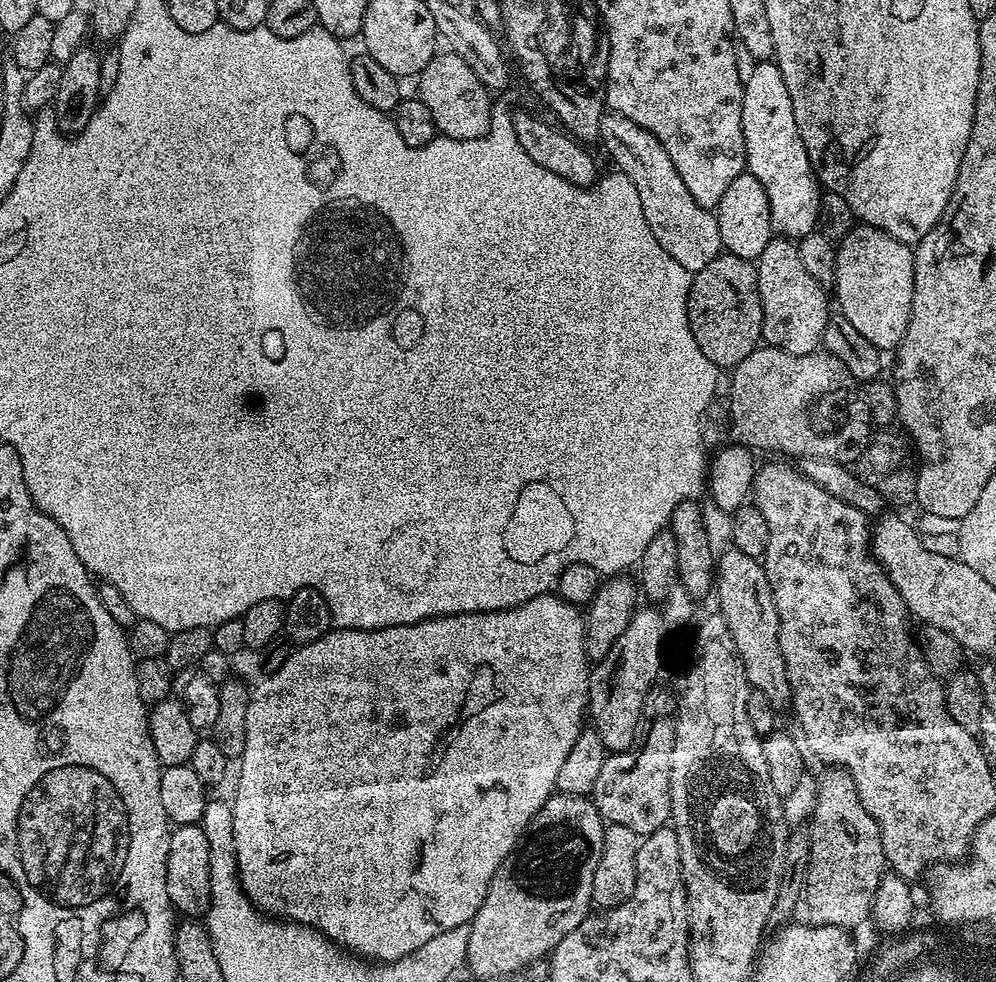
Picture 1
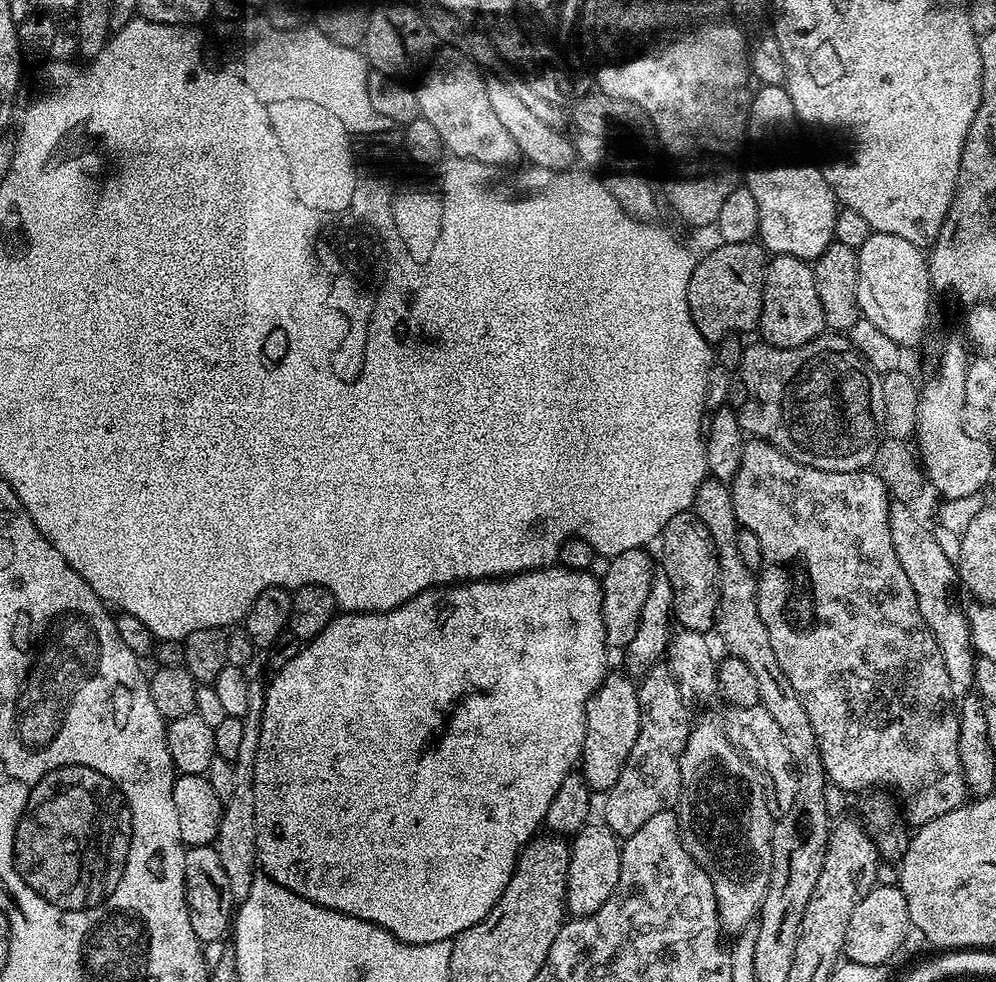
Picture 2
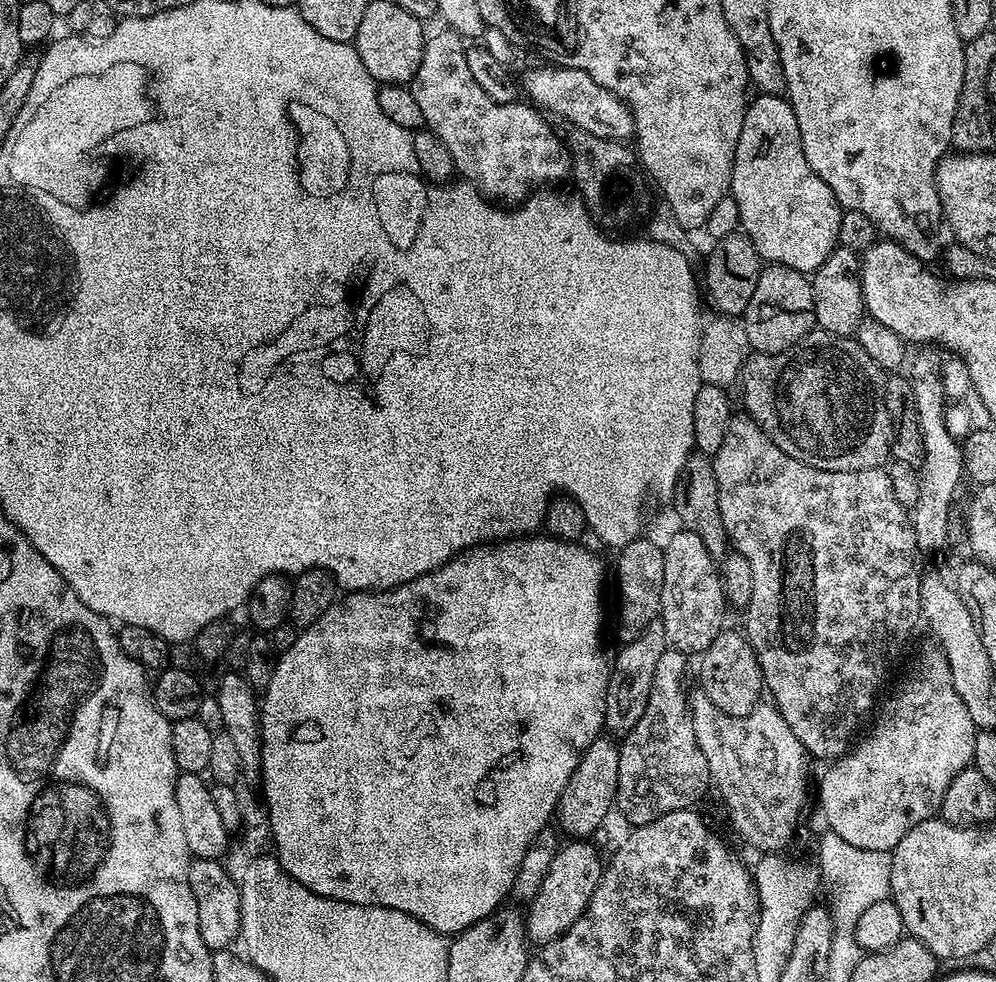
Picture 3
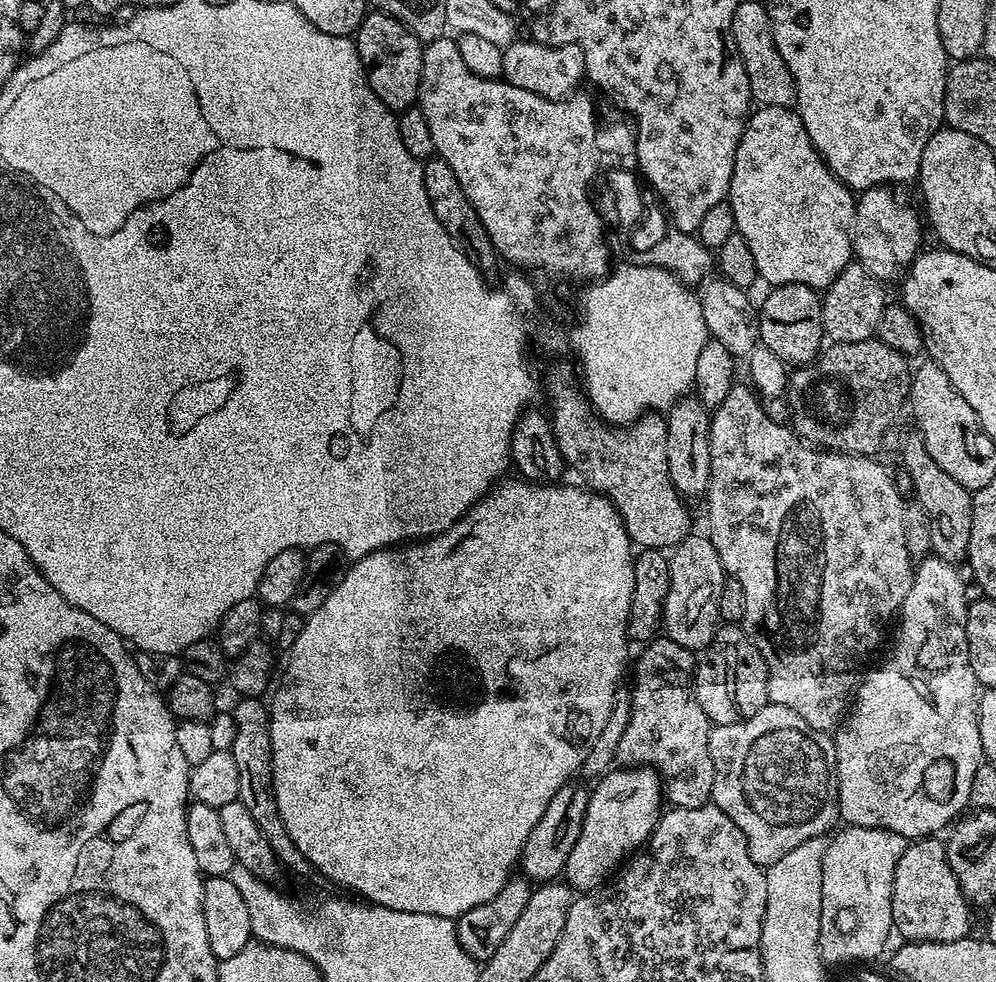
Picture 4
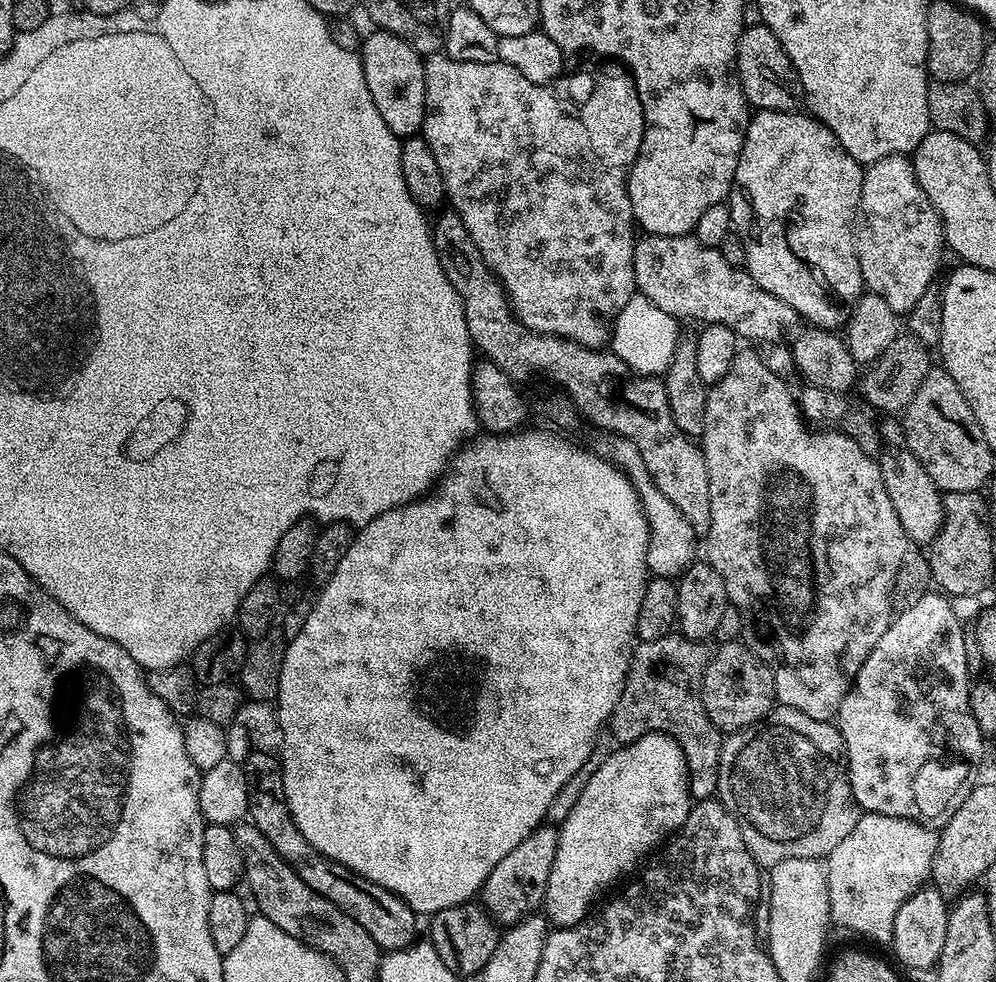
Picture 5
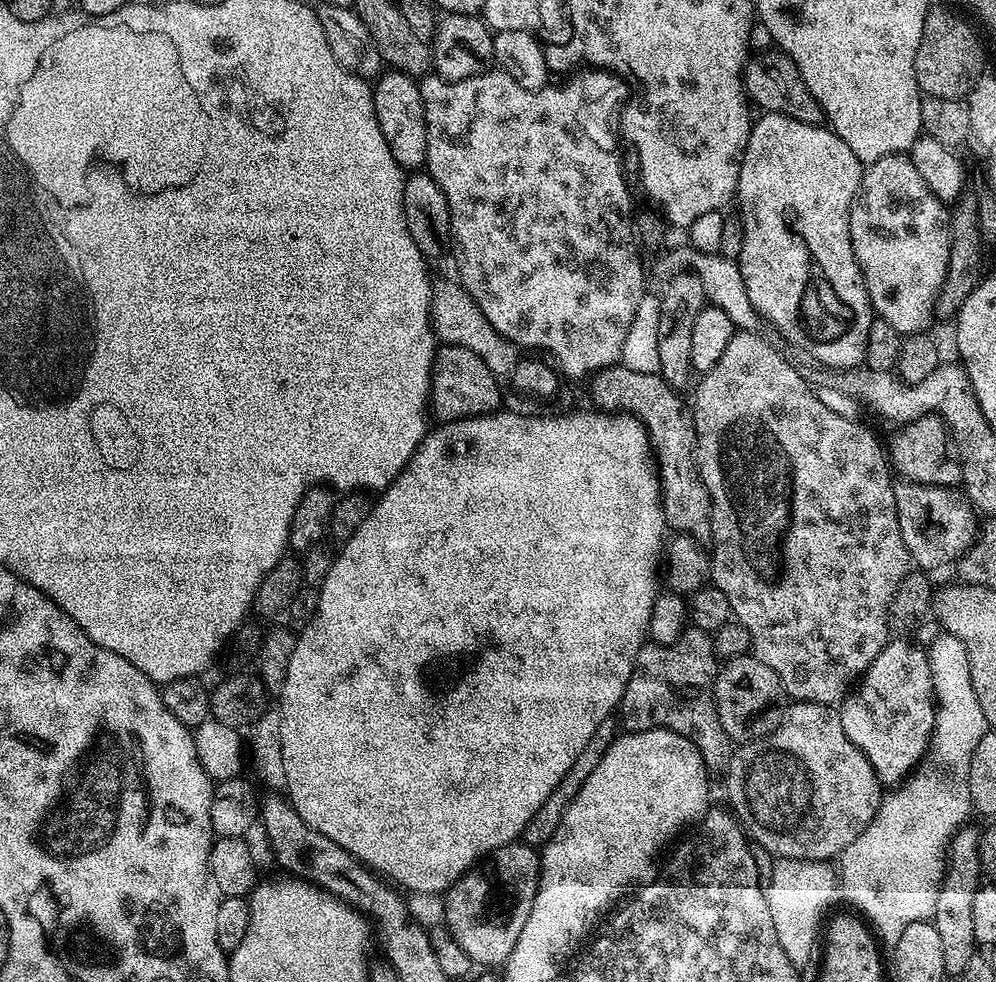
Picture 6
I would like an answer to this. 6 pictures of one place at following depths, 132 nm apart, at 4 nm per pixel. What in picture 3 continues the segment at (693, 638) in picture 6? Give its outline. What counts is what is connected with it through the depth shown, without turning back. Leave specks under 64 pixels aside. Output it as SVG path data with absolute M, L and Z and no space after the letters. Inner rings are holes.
M665 650L662 658L658 658L658 670L654 670L654 686L650 690L646 714L642 714L642 718L638 718L638 726L634 726L634 730L630 730L627 736L619 741L618 786L614 808L617 813L620 811L624 815L628 826L654 822L654 818L662 814L692 808L699 802L704 790L710 786L706 754L702 754L698 738L694 738L692 713L688 707L689 693L684 692L684 684L680 681L684 676L684 660L685 653L675 650Z

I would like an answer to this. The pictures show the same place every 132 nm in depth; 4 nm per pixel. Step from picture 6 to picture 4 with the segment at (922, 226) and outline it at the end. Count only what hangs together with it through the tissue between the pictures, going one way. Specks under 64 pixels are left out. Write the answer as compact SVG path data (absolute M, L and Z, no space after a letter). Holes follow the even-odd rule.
M888 186L868 188L859 193L856 213L852 219L852 251L863 268L870 270L881 282L899 281L921 251L920 220L912 208L907 208Z

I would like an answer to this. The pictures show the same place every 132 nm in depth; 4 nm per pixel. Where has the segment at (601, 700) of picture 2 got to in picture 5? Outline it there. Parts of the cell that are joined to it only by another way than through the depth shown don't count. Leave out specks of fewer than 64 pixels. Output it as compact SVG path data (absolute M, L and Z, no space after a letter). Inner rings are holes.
M552 826L535 828L486 878L478 893L479 903L485 912L500 926L511 926L535 913L543 905L544 895L550 882L550 870L554 866L554 854L558 854L559 831ZM548 827L548 828L547 828ZM481 900L481 901L480 901Z

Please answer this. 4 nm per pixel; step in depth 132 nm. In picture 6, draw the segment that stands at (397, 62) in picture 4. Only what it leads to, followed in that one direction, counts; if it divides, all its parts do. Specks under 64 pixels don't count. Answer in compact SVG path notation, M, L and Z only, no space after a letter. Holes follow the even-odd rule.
M385 71L372 88L372 105L376 111L376 121L382 130L382 138L386 138L386 146L390 146L394 162L398 162L405 170L419 169L428 159L426 114L419 83L402 71Z

